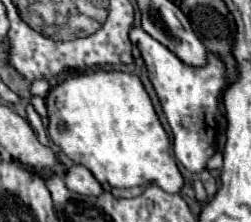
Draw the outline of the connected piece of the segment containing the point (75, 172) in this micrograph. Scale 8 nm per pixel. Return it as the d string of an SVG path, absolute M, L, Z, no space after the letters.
M73 165L71 169L67 169L63 175L63 181L69 191L79 195L101 195L103 191L103 187L93 177L93 173L83 165Z

